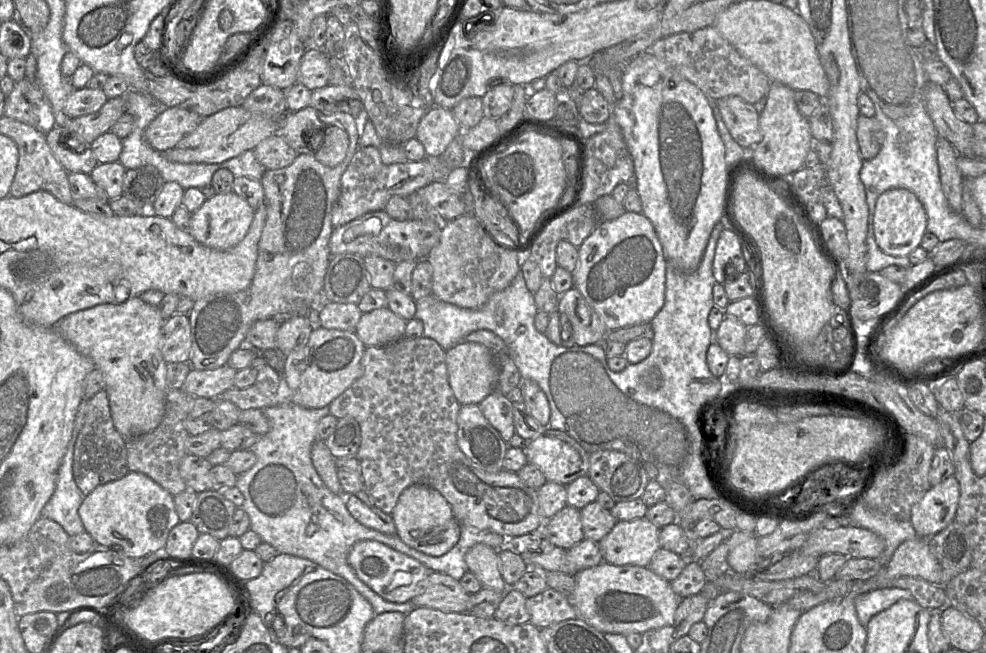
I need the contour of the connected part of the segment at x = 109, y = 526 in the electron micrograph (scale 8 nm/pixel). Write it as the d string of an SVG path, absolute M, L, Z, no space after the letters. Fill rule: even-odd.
M129 471L118 480L98 485L84 498L78 514L96 544L130 558L140 558L163 550L169 532L180 522L173 500L174 496L150 477Z

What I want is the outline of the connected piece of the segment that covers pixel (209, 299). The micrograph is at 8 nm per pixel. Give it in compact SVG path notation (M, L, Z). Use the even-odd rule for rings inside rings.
M318 111L318 117L326 125L336 125L346 131L349 141L346 156L337 166L328 167L319 162L314 155L300 153L287 167L265 170L261 184L264 189L267 216L258 244L255 274L250 286L244 290L209 295L194 303L188 317L192 340L189 364L195 370L214 370L226 365L231 354L245 345L246 335L255 322L286 314L292 311L291 304L295 302L306 302L311 307L318 307L323 301L322 289L331 257L329 241L334 230L331 222L332 209L339 197L342 175L358 149L362 123L361 119L346 112Z

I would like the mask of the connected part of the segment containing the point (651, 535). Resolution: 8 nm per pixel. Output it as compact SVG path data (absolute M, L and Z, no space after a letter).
M645 517L631 521L617 521L611 531L598 542L603 562L618 566L648 567L654 554L661 548L659 532L660 528Z

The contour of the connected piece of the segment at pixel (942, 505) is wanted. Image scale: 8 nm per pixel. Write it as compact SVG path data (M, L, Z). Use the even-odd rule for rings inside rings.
M954 476L930 486L910 512L909 521L918 537L928 540L954 521L959 494L959 483Z

